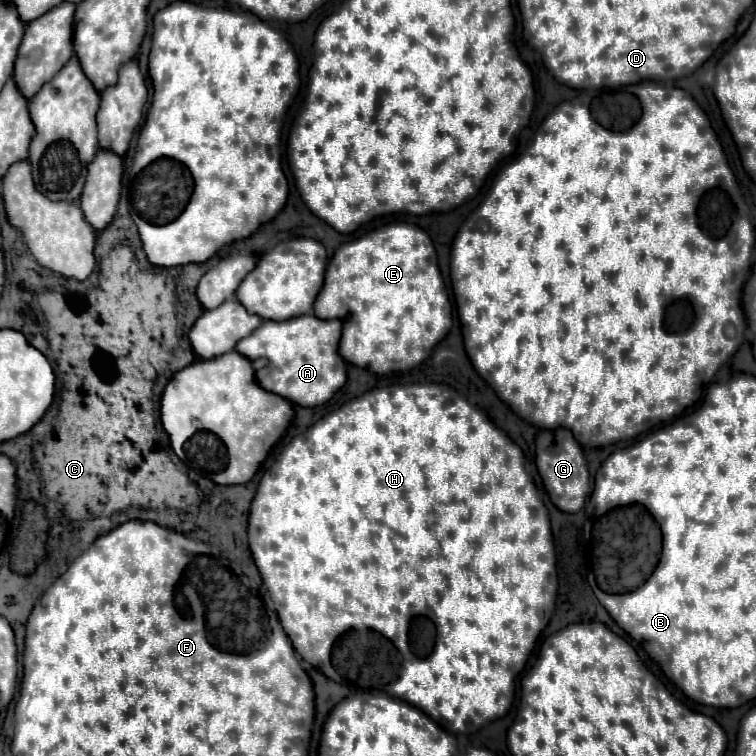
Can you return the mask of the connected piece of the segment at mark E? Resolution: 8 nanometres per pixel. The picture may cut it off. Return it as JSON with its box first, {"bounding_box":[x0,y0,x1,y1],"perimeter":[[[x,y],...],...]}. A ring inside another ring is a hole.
{"bounding_box":[313,224,453,374],"perimeter":[[[411,224],[383,225],[337,248],[325,270],[325,282],[315,300],[313,314],[317,318],[339,318],[343,322],[339,340],[341,358],[375,374],[405,372],[419,366],[429,356],[429,350],[449,332],[453,322],[433,242],[425,240],[425,232]]]}

